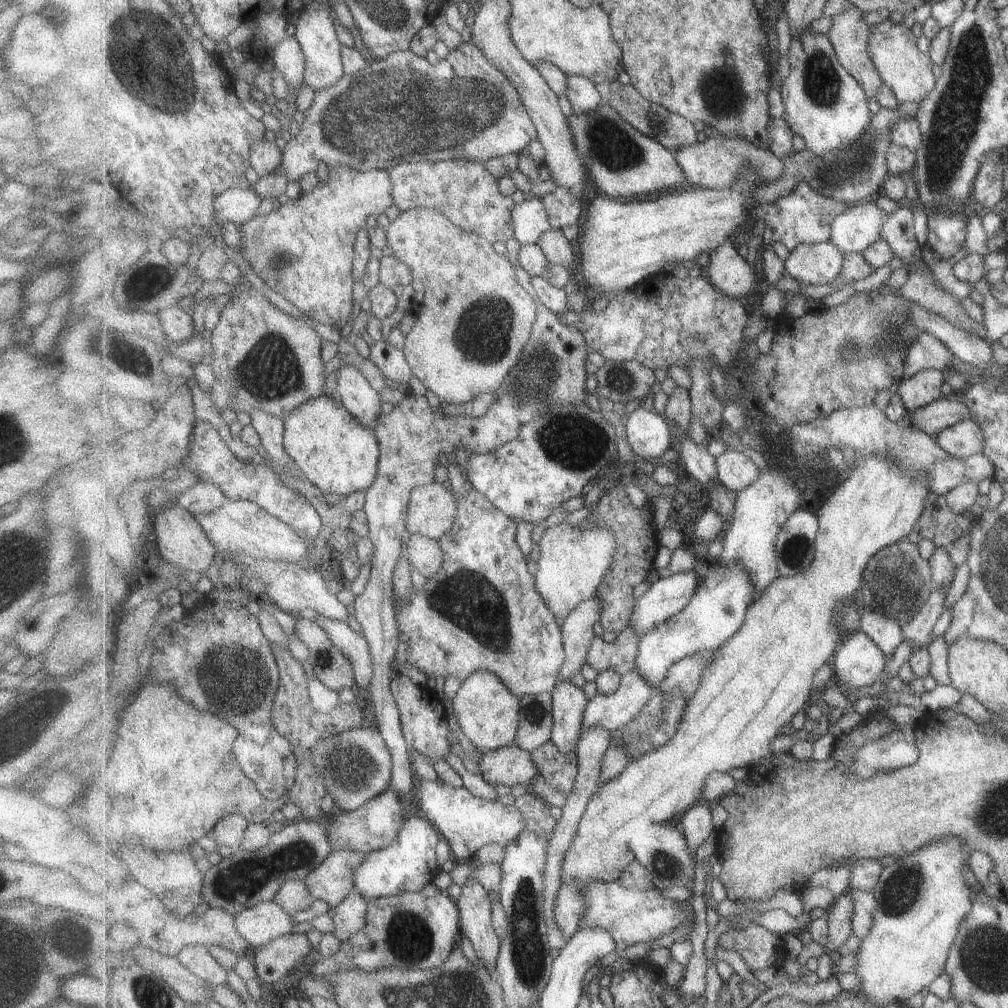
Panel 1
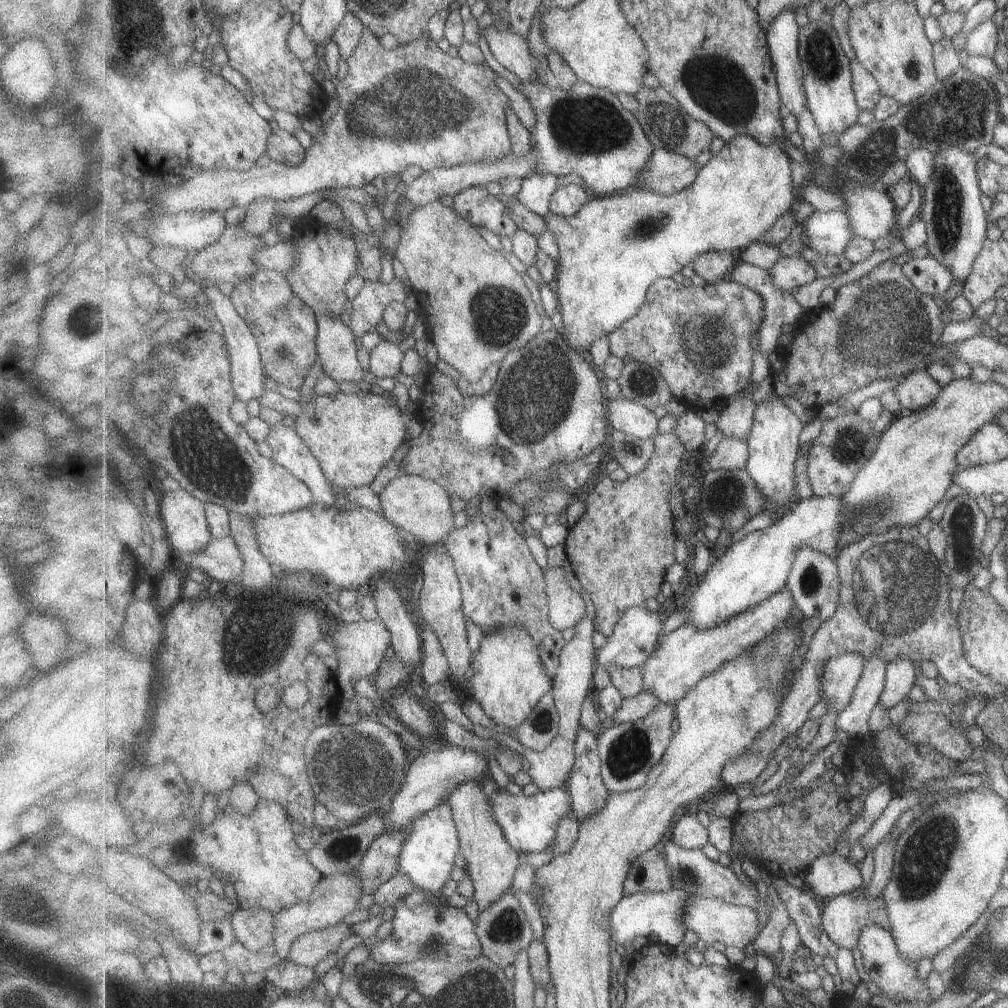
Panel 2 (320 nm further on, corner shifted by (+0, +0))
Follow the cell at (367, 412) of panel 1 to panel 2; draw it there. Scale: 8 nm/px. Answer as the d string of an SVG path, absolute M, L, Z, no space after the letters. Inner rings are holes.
M321 313L316 317L316 345L324 372L338 383L352 382L359 386L369 378L363 373L357 358L359 338L339 317L334 317L331 313Z

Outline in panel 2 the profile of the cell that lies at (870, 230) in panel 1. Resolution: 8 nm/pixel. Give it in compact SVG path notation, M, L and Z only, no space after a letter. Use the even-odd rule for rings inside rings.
M842 210L814 211L804 222L803 242L826 255L843 254L853 237L849 215Z

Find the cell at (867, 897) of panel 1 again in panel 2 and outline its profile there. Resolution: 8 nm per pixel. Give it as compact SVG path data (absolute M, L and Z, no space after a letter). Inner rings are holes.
M868 925L860 938L859 950L863 956L863 965L869 979L883 992L888 999L896 1002L910 1002L914 1005L927 1005L931 1000L931 992L926 981L917 976L917 963L908 961L897 948L896 940L889 929L879 925Z

